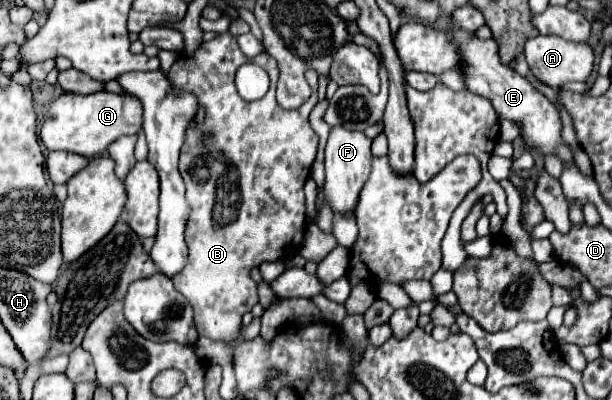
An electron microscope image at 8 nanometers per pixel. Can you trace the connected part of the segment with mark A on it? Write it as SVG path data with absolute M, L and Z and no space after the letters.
M536 36L530 38L524 46L524 56L530 66L530 72L546 86L550 88L560 88L568 82L584 82L594 68L594 52L588 44L580 42L570 42L560 36Z

